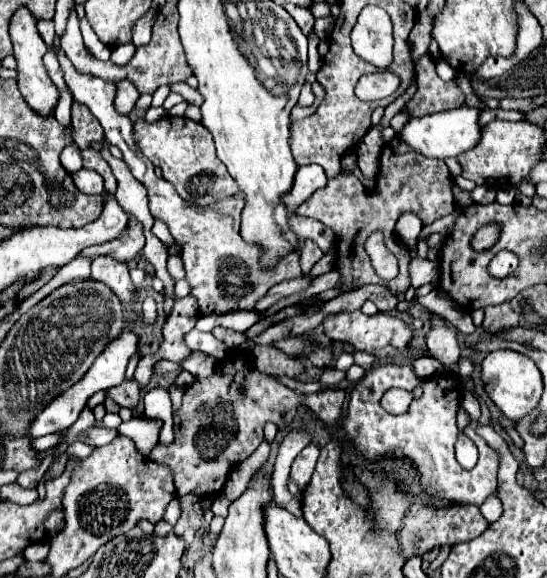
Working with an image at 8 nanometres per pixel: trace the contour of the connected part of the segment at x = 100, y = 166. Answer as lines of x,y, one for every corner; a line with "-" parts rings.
86,149
86,151
82,151
82,157
84,157
84,167
94,169
96,173
100,173
100,175
104,177
104,181
106,181
106,189
108,189
108,191
116,191
116,179
114,179
114,175
112,175
110,165
102,159
102,155
100,155
98,151

